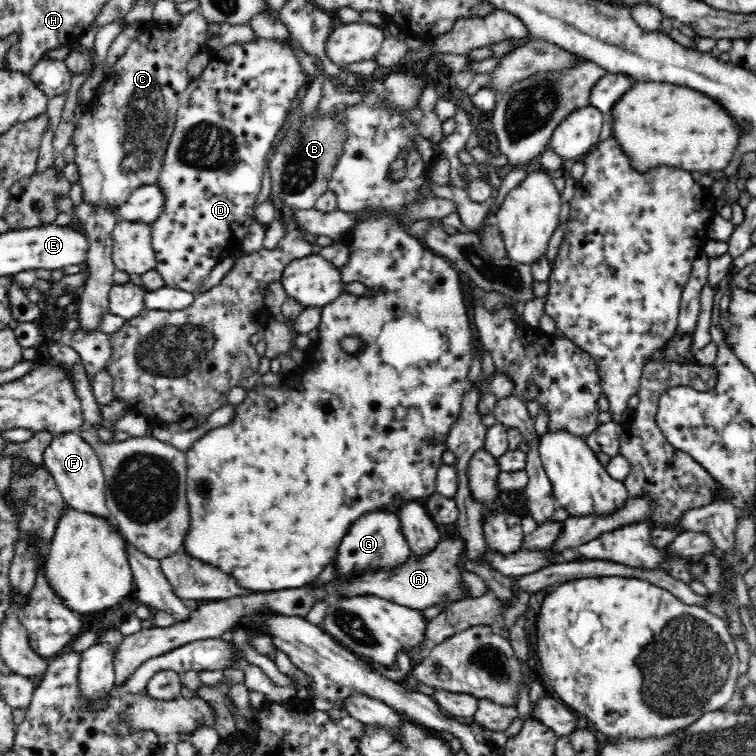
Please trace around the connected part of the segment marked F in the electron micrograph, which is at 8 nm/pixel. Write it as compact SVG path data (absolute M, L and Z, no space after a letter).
M78 433L55 434L43 452L42 460L48 472L54 477L54 482L69 508L104 516L116 525L113 514L109 512L105 503L105 476L100 459L82 435Z

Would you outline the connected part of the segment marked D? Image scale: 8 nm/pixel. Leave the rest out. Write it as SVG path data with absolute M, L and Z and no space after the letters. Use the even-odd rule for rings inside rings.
M259 38L255 43L237 43L224 48L209 50L209 53L209 64L204 69L202 76L198 80L190 82L188 88L181 94L182 102L177 108L175 127L166 147L164 160L162 161L163 167L159 170L155 182L162 191L163 205L157 219L151 222L149 228L150 244L156 259L154 269L164 278L165 284L169 288L184 290L194 296L201 293L201 289L208 276L210 276L210 272L214 270L214 266L242 248L242 240L246 238L248 228L256 218L254 204L256 204L256 196L260 192L264 166L267 166L267 159L270 157L274 143L278 139L282 124L287 120L290 109L292 110L294 105L297 104L296 96L298 94L296 92L298 92L298 88L310 83L310 73L302 68L301 63L288 44L282 46L276 44L273 40Z

